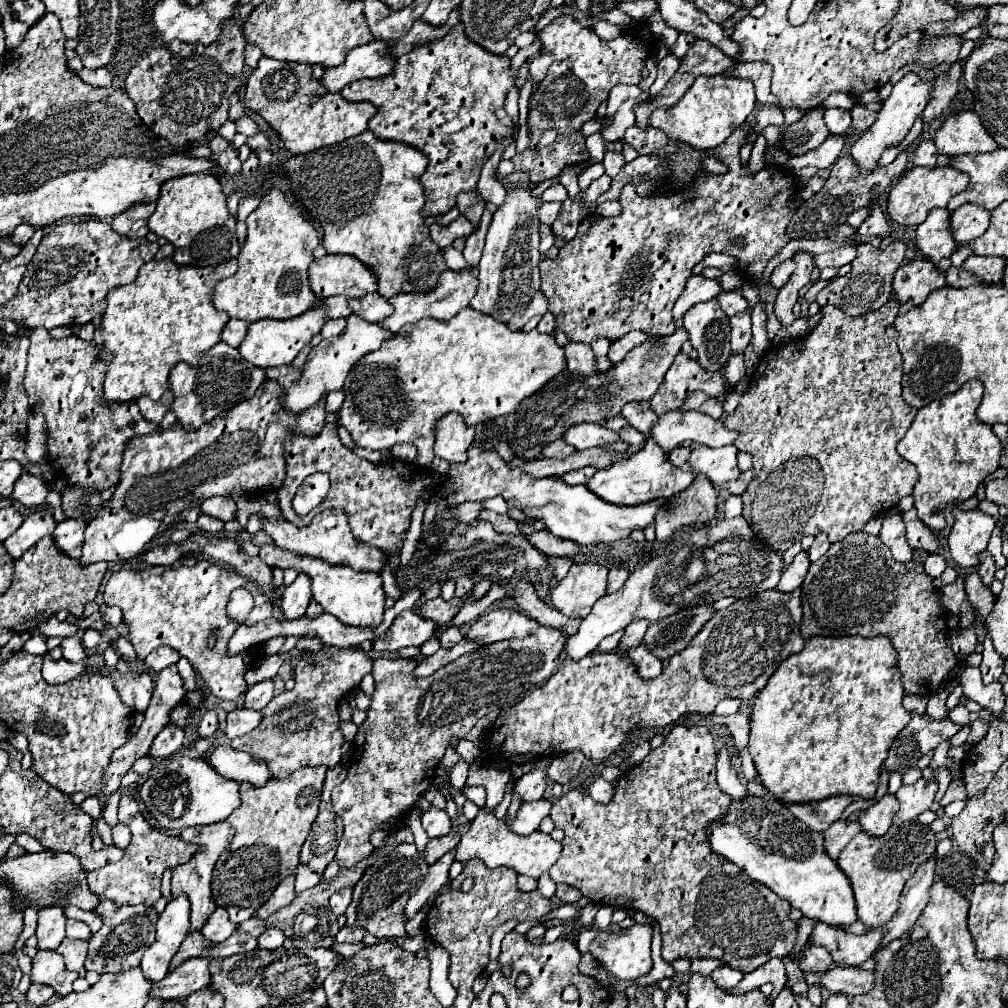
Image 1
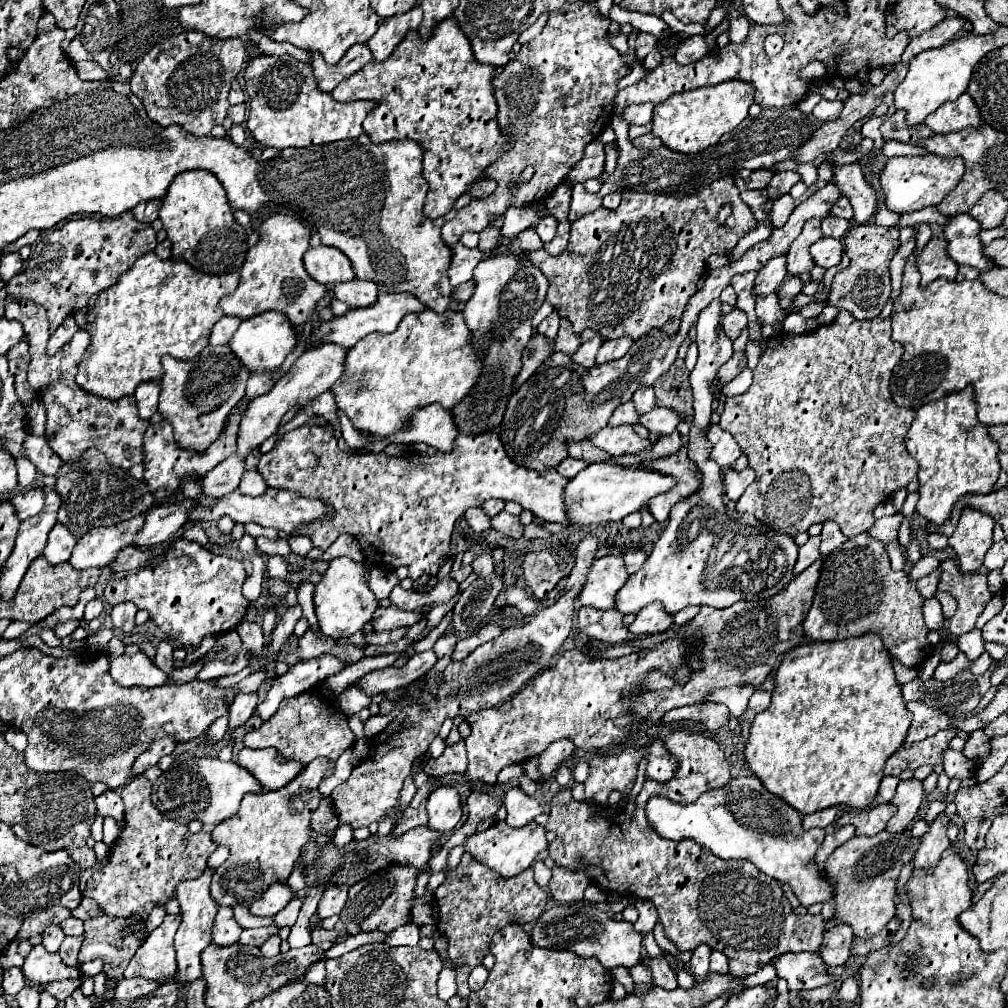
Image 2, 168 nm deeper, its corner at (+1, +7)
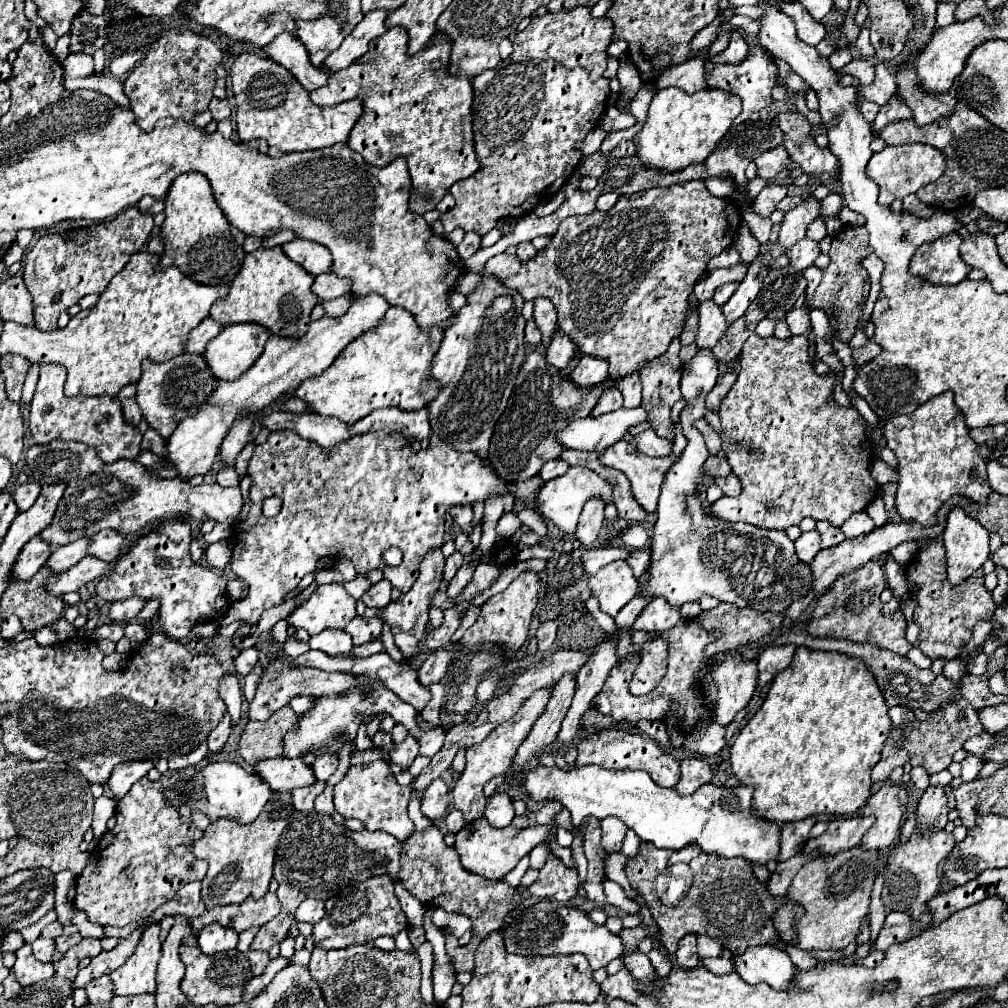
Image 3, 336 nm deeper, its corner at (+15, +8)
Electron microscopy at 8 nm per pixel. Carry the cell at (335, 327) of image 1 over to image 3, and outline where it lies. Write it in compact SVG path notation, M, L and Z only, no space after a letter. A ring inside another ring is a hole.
M339 296L335 300L323 302L323 308L325 308L327 316L341 316L349 308L349 304L351 304L351 296Z

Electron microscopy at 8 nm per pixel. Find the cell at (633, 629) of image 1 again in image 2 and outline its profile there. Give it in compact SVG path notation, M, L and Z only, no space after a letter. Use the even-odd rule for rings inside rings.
M659 601L643 607L639 613L637 613L637 619L627 627L633 635L637 637L643 637L647 633L663 633L667 631L669 627L673 625L673 619L671 619L671 613L667 613L663 609L663 605Z

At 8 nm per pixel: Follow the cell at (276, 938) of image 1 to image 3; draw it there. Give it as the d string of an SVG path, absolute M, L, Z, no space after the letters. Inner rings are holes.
M249 950L247 952L247 958L251 962L251 970L253 974L261 974L269 962L269 954L267 952L261 952L261 950Z

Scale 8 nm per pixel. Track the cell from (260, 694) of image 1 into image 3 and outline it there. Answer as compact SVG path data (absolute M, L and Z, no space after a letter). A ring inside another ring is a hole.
M225 712L225 716L223 716L221 722L217 724L217 728L213 728L213 732L211 732L209 738L207 738L209 752L219 752L219 750L225 746L227 736L229 736L229 730L231 730L231 720L229 720L229 714Z

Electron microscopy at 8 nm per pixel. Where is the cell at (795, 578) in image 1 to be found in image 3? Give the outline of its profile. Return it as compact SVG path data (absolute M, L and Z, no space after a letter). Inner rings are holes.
M817 530L801 534L801 536L795 540L795 554L797 554L797 558L799 558L803 564L809 564L809 562L813 560L813 556L821 550L819 542L821 542L821 536L819 536Z

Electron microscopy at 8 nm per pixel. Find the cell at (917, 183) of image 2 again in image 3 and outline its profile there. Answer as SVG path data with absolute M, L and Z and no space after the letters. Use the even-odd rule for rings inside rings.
M907 144L907 146L885 146L883 152L873 154L867 164L867 176L879 186L879 204L891 206L895 200L903 200L915 194L919 188L939 180L945 172L945 158L939 150L927 144Z

